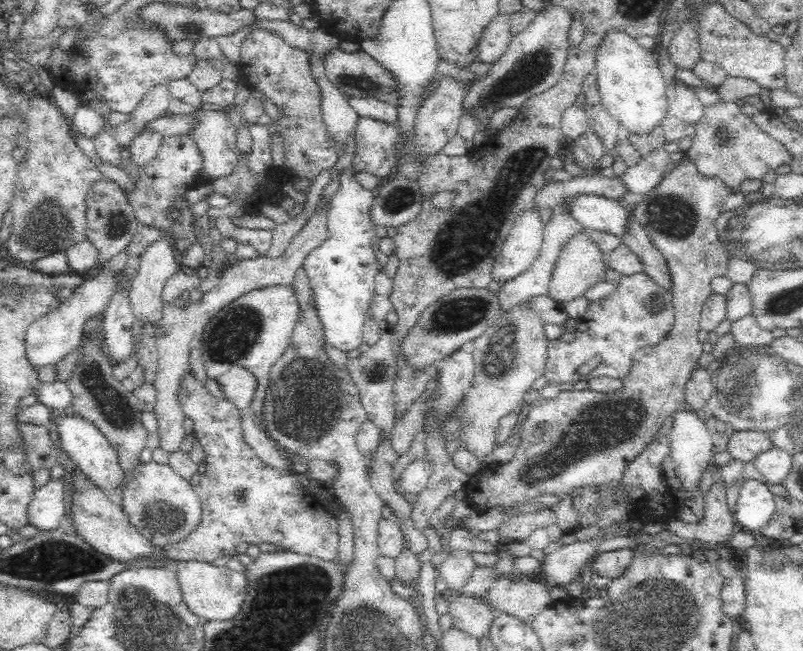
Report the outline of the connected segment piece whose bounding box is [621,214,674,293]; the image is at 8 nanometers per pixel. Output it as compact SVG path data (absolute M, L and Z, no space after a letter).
M633 214L633 222L631 223L628 234L624 236L621 244L626 245L642 263L642 271L651 277L652 280L662 289L672 293L672 275L668 269L668 263L664 259L664 255L656 248L656 245L650 240L648 233L636 221Z

